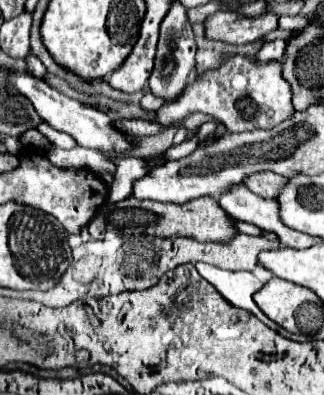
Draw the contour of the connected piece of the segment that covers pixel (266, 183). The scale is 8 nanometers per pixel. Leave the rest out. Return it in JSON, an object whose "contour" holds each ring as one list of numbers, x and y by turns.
{"contour":[[258,172,246,178,246,186,262,198,276,198,284,188,284,184,286,184,286,178,272,172]]}

